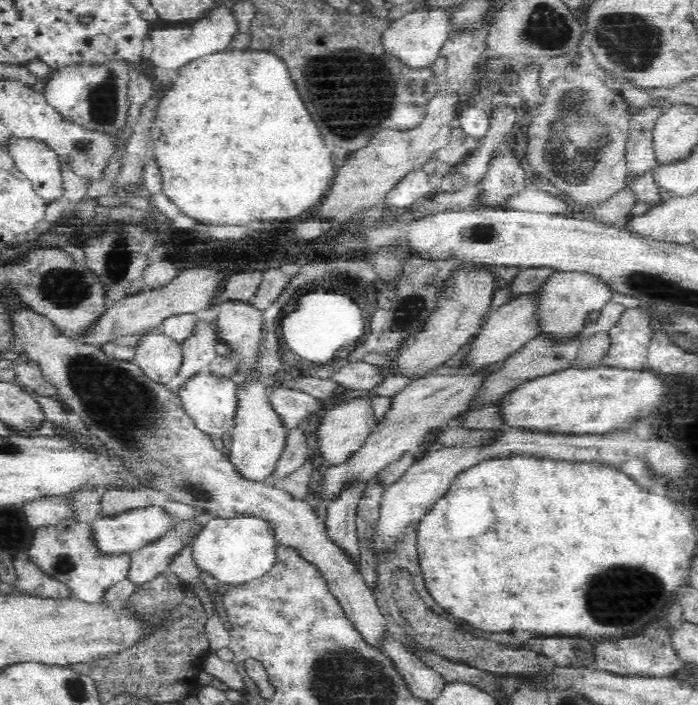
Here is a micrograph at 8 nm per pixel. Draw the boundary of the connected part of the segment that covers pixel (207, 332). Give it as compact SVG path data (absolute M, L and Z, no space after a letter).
M197 320L192 334L180 343L183 353L183 366L178 378L170 382L170 388L182 387L182 382L188 378L208 369L217 358L216 344L218 343L218 332L215 322L208 320Z

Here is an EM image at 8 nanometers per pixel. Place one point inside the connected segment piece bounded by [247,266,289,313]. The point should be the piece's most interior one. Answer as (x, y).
(272, 282)

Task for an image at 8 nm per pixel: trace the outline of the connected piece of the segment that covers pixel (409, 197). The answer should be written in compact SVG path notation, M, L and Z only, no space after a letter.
M414 169L396 185L381 206L388 204L394 208L407 208L423 198L431 197L434 193L434 189L430 187L430 174L423 169Z

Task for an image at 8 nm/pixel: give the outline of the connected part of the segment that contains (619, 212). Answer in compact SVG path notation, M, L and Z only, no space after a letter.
M624 187L589 211L595 220L606 224L619 224L623 219L629 218L630 211L636 206L636 202L638 202L638 195L628 187Z

